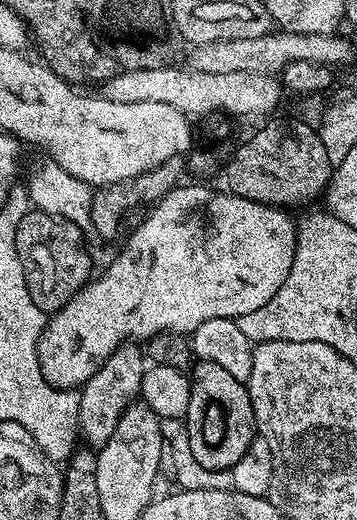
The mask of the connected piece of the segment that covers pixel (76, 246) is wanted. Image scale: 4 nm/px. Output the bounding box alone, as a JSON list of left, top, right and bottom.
[16,214,92,312]

